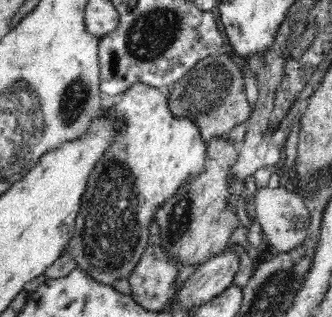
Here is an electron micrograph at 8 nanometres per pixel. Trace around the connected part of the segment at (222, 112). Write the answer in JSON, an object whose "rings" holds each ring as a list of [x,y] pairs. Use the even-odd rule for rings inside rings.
{"rings":[[[212,54],[195,63],[185,77],[176,81],[170,87],[169,94],[166,97],[168,110],[172,112],[174,117],[189,119],[192,123],[196,124],[196,127],[200,130],[200,136],[202,136],[202,140],[204,140],[207,147],[210,140],[226,138],[233,127],[246,123],[247,119],[252,115],[253,111],[250,104],[248,104],[248,100],[246,100],[246,87],[244,86],[248,81],[245,76],[242,76],[230,56],[226,54]]]}

